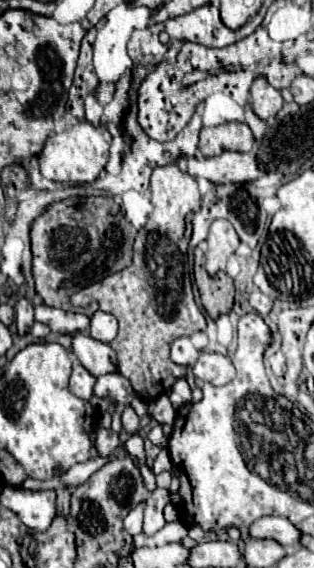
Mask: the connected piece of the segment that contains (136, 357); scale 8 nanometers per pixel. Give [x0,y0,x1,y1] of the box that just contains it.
[72,163,206,397]

